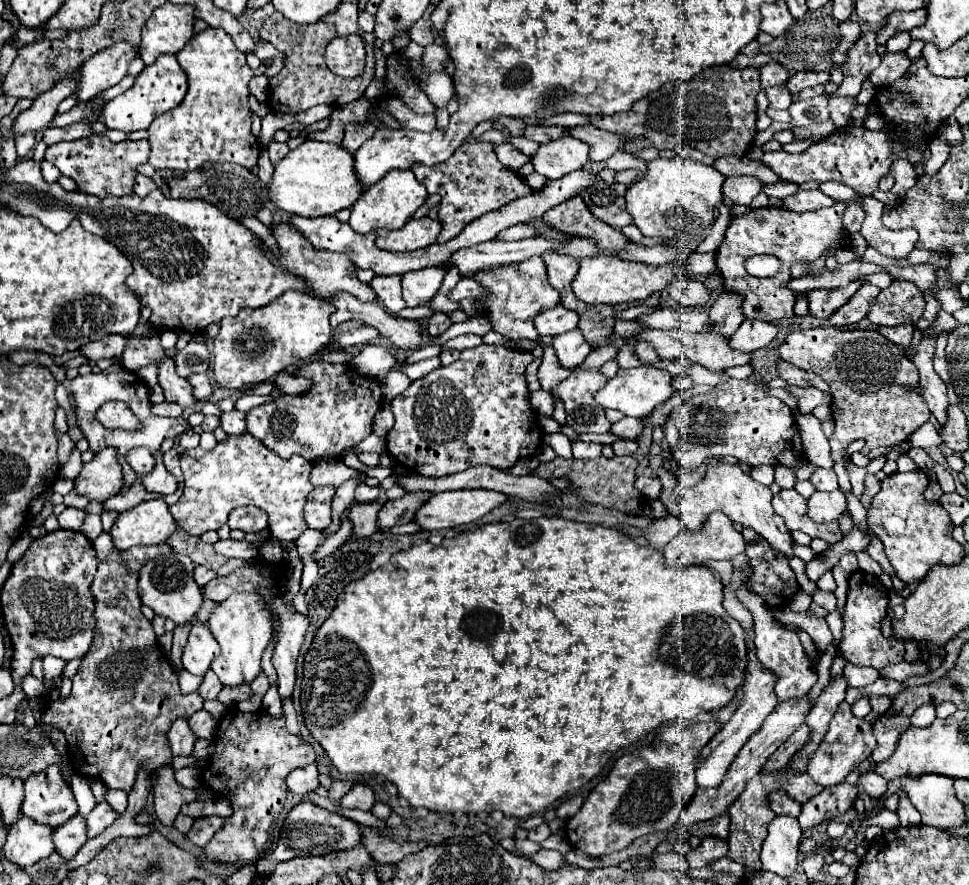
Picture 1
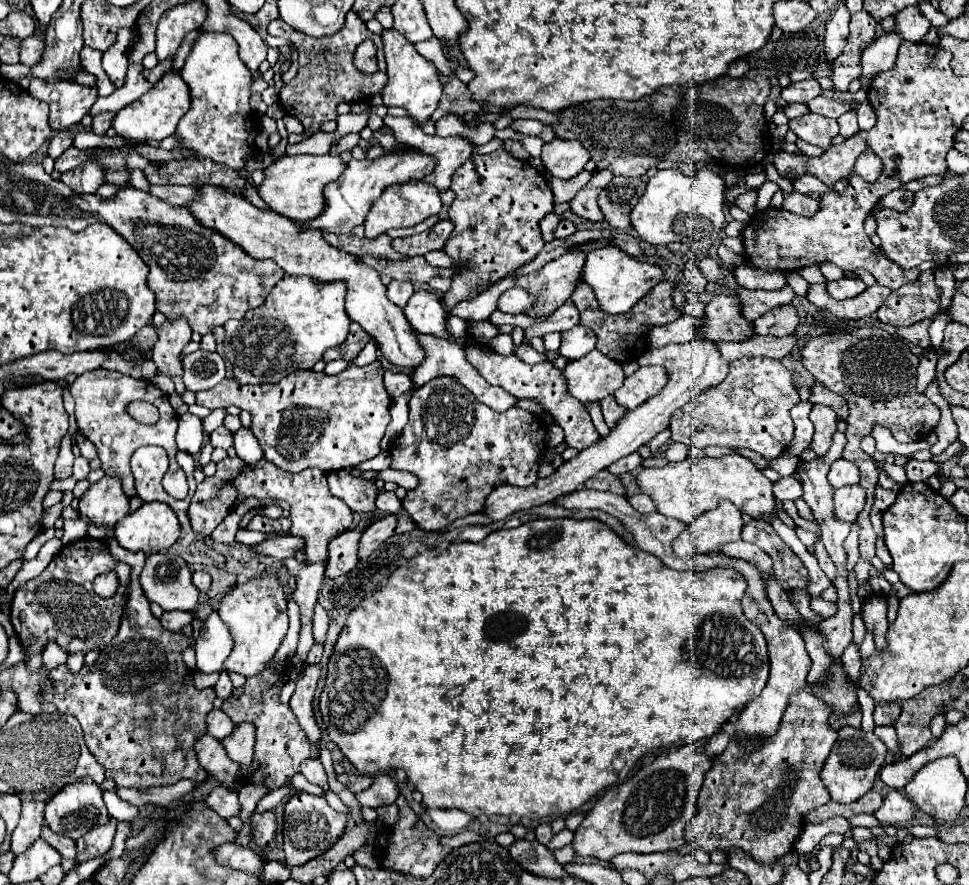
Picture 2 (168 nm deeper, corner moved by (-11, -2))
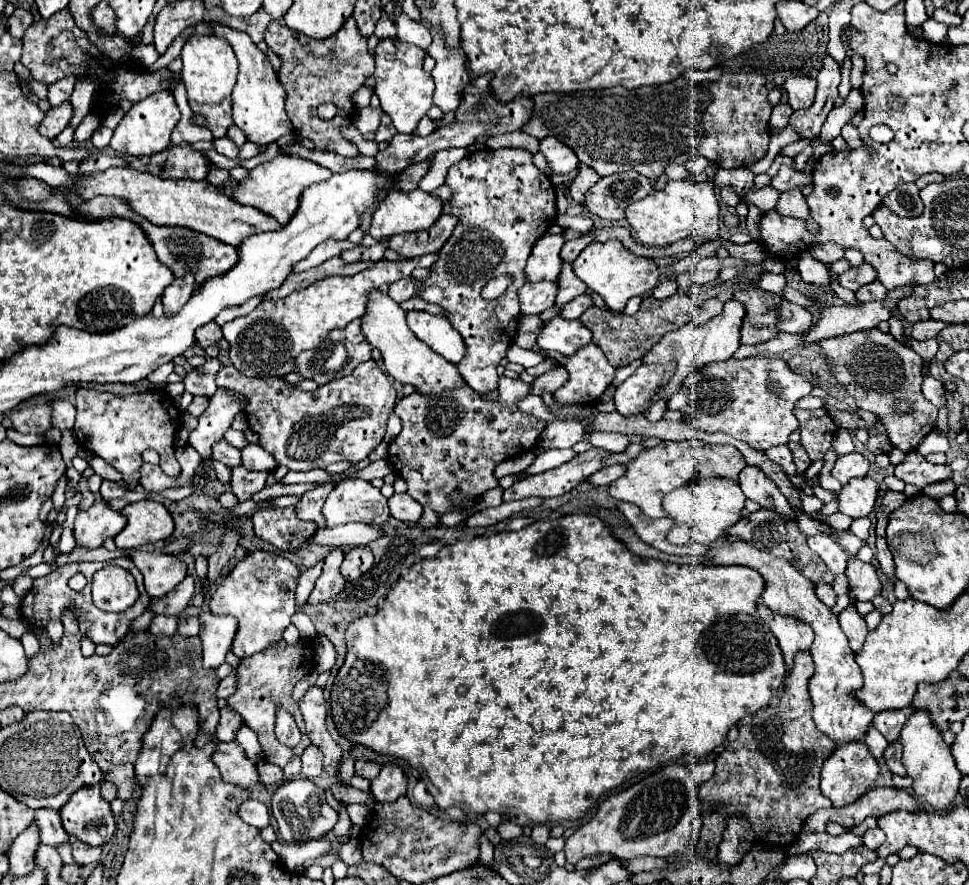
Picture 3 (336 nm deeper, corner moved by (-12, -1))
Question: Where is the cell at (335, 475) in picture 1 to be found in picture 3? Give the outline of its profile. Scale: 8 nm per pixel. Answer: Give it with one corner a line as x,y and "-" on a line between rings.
348,480
338,484
324,508
322,514
326,518
326,526
334,528
346,522
362,522
362,524
384,524
390,518
388,502
370,482
364,480

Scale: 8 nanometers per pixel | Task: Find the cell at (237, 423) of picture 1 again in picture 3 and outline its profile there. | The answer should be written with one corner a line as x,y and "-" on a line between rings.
248,444
242,450
242,464
248,470
264,470
264,472
274,472
278,468
276,460
272,458
270,452
266,452
262,446
258,444

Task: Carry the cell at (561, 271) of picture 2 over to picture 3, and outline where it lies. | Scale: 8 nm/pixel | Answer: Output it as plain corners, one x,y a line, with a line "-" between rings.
594,228
590,230
590,232
586,232
584,236
580,236
580,238
574,238
574,240
568,240
564,246
562,246
562,252
560,252
560,256
562,256
562,260
568,260
568,262
574,262
576,260
576,256
590,244
590,242
594,242

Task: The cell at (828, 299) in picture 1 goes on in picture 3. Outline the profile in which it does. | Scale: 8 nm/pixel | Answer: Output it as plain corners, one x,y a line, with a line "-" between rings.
864,262
862,266
856,266
856,268
850,268
848,272
844,272
838,278
838,284
844,286
844,288
848,288
848,290
852,290
852,292
856,292
860,286
870,284
876,278
878,278
878,272
868,262

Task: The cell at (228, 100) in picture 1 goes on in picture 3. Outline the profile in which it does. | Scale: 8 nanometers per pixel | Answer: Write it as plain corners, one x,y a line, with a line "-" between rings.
190,36
180,54
184,68
182,68
182,82
188,92
188,102
194,114
202,114
208,120
208,128
214,138
226,136
228,126
232,124
232,88
236,84
238,64
232,52
232,46
218,36

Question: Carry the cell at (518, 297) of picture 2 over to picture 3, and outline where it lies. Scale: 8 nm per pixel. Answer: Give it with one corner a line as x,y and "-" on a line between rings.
540,280
540,282
526,282
520,288
520,308
522,314
540,314
550,308
556,300
558,280

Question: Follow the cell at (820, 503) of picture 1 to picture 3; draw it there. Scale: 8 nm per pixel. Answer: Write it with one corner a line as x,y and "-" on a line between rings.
868,476
852,478
838,496
838,510
850,518
868,516
876,504
880,484

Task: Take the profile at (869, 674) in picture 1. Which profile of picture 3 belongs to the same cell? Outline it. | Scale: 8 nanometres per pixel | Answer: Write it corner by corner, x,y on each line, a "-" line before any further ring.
874,726
868,730
868,736
864,738
864,742
866,742
868,750
872,750
872,756
876,756
878,760
882,758
882,752
884,752
886,746
888,746
888,742
884,740
884,736
880,736
880,732
876,732

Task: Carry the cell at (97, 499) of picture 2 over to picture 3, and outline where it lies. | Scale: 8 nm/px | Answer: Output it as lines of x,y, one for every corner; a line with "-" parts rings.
98,500
88,510
78,512
74,520
74,538
76,546
82,548
100,548
106,538
114,538
122,532
126,520
120,512
114,512
108,502

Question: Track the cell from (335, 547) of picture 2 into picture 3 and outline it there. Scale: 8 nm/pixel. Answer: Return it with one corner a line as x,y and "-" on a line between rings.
334,550
334,552
328,554
328,558
324,562
324,568
322,568
322,574
320,574
310,598
308,598
310,604
328,602
344,590
344,578
340,576
342,560
344,560
342,550

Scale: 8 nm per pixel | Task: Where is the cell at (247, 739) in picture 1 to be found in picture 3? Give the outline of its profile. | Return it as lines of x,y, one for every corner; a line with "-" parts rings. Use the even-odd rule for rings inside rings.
280,640
272,646
268,646
266,650
256,652
256,654
252,654
240,662
240,666
238,666
238,678
240,678
238,690
234,696
228,698
228,704
236,712
240,712
240,716
244,716
246,726
256,732
260,746
262,746
262,752
264,752
264,758
270,764
276,764
280,768
284,768
294,754
302,754
304,748
310,744
310,738
304,732
304,720
302,720
302,714
298,710
298,702
294,702
294,698
292,698
292,690
300,678
304,678
306,674
312,672
312,664
314,664
312,656
314,656
314,648
312,648
310,640
300,640
294,646
-
276,704
282,704
294,718
298,718
298,728
302,732
302,740
296,748
288,748
288,746
280,744
276,734
274,734
274,722
276,722
276,718
274,718
276,708
274,706

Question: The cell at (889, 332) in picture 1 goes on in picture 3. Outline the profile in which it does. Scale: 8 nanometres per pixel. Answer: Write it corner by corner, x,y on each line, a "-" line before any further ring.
924,320
924,322
916,322
912,326
912,338
916,340
930,340
936,338
940,334
940,330
944,330
946,324
938,322
938,320

